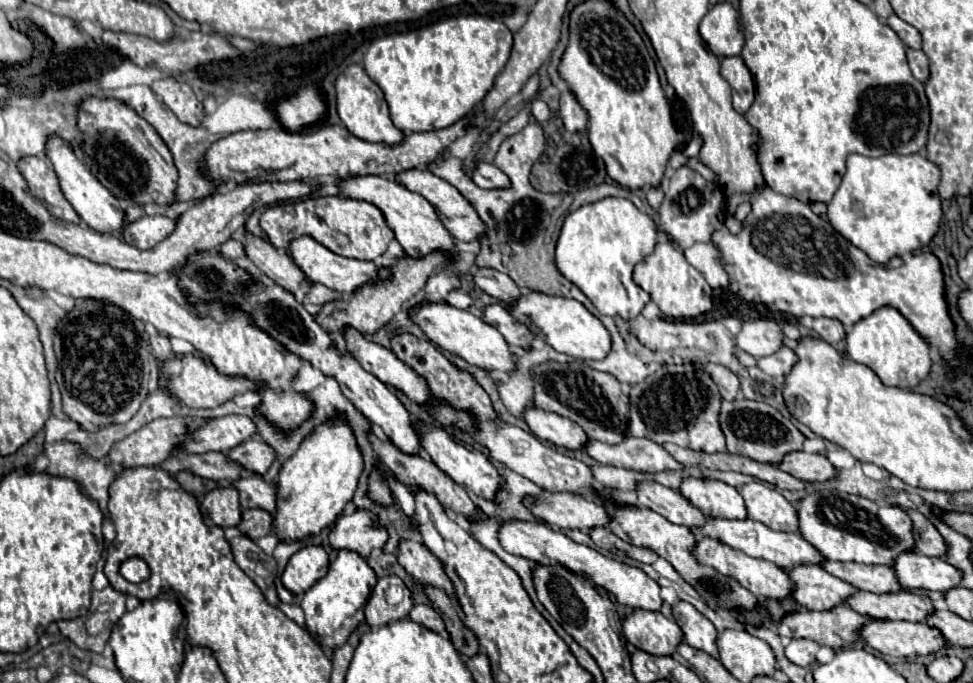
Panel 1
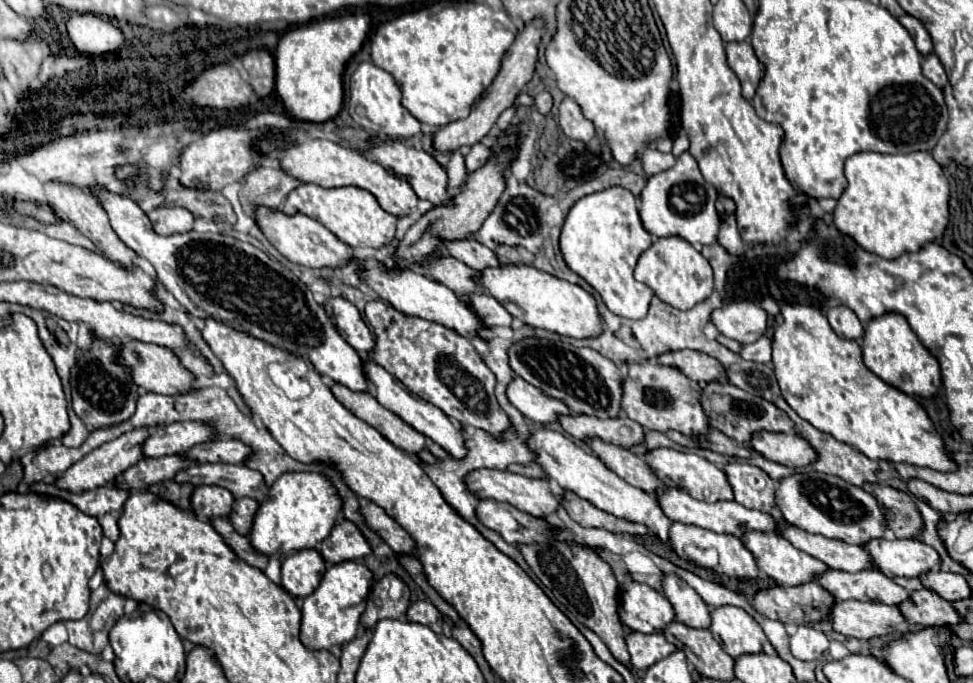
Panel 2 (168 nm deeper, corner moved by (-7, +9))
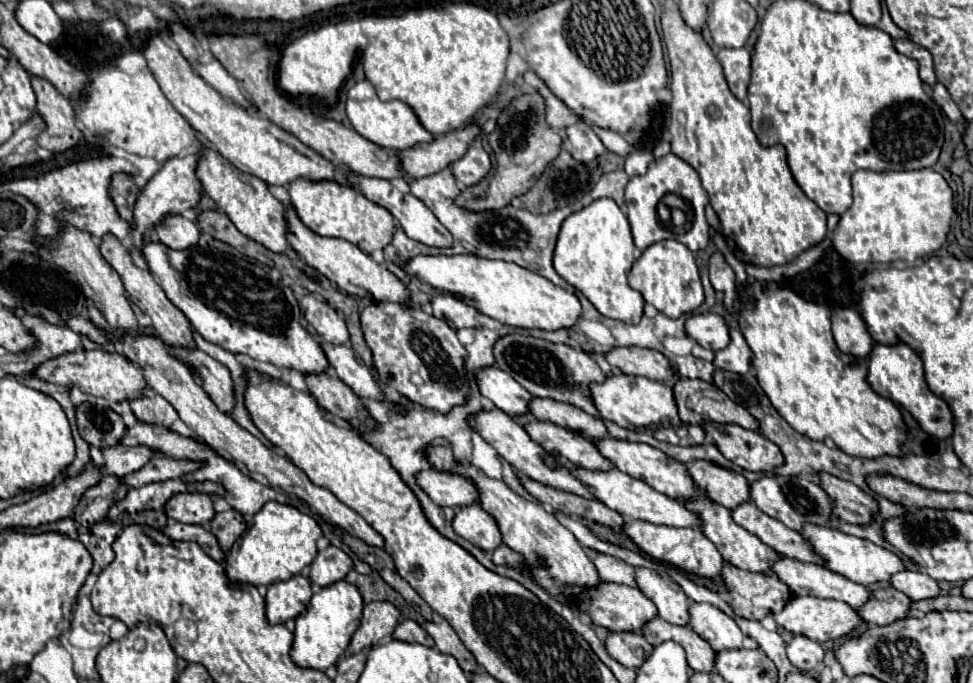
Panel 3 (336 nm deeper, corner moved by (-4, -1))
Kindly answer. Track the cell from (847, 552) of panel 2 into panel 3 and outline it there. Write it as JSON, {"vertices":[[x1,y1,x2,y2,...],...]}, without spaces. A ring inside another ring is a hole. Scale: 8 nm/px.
{"vertices":[[750,501,740,503,730,513,732,513,732,519,736,519,736,523,740,527,744,527,752,535,756,535,762,543,766,543,774,551,778,551,786,557,794,557,798,561,816,563,816,565,822,563,822,559,814,553,814,549,794,529,784,527,778,519,764,515,754,503,750,503]]}

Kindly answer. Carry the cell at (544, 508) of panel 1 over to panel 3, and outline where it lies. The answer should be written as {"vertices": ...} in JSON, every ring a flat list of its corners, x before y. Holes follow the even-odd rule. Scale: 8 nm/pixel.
{"vertices":[[426,469,416,475,422,491,440,507,458,507,476,503,476,487,460,475]]}

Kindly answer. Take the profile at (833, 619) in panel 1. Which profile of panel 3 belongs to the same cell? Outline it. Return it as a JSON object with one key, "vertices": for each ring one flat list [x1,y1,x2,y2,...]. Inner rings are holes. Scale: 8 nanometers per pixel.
{"vertices":[[724,563,720,575,730,595,730,607,738,617,762,619,768,611,782,611,786,601,792,597,788,585,776,575,740,571,730,563]]}

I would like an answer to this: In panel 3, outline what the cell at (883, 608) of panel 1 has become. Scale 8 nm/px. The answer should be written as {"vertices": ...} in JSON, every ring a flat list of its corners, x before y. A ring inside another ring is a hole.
{"vertices":[[780,557,772,565,772,573,784,581,796,595,812,595,844,601,850,607,860,607,868,601,868,589,820,565,804,563,792,557]]}

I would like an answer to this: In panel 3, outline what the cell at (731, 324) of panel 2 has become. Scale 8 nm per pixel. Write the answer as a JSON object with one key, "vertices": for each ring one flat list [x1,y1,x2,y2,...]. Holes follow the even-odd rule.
{"vertices":[[714,313,690,315,684,323,684,329,692,341,712,351,720,351,728,345,728,325,720,315]]}

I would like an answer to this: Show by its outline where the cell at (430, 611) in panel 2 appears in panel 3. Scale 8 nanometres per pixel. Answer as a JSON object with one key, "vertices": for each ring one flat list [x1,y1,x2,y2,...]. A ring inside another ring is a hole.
{"vertices":[[402,621,392,633,392,637,406,643,420,643,426,647,434,647,434,639,416,621]]}

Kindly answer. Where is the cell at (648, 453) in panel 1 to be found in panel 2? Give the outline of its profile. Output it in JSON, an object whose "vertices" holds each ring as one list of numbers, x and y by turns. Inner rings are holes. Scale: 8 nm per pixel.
{"vertices":[[625,413,617,419,597,419,589,415,569,415,559,417,559,425,575,439,601,439,611,445,619,445,629,449,633,445,641,445,645,441,645,429,631,421]]}

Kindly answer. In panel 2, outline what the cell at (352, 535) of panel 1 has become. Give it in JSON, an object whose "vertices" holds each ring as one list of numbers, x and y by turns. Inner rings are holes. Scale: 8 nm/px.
{"vertices":[[341,519,333,527,331,535,321,543,319,551,325,557,325,561,341,563,341,561,349,561,349,559,367,557,371,553,371,545,353,521]]}

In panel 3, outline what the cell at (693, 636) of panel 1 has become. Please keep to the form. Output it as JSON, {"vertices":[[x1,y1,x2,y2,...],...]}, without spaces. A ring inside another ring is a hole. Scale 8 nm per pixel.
{"vertices":[[636,567,634,579,638,583,638,589,656,605,658,615,664,621,674,625,688,625,688,597,676,583,646,567]]}

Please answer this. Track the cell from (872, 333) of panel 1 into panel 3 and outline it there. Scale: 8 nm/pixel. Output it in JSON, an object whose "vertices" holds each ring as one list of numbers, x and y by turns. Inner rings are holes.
{"vertices":[[878,343,872,349,870,359,868,359,868,383,872,385,872,389,878,395,882,395,886,399,892,399,896,405,910,411,910,415,918,421,918,425,922,427,924,433,928,433,936,439,952,437,952,433,954,433,954,415,952,415,948,403,944,399,936,397,930,391,930,387,926,385,922,359,908,345,900,343,900,345,886,347,886,345]]}

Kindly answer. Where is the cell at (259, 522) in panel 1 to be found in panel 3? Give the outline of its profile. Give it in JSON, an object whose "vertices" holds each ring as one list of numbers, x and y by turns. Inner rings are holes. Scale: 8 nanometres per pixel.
{"vertices":[[234,509,216,513,210,521,210,531,212,531,212,535,216,535,216,539,220,543,220,549,224,553,230,551,232,543,244,533,244,529,246,529,246,521]]}

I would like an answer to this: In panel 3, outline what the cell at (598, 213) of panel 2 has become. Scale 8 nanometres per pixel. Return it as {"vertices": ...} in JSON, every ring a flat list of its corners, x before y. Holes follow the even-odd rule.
{"vertices":[[596,199,562,223,554,249,554,269,604,317,638,323,644,309,644,297,628,285,626,275,640,255,642,251,634,245,628,217,612,199]]}

